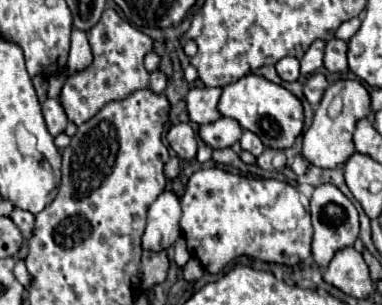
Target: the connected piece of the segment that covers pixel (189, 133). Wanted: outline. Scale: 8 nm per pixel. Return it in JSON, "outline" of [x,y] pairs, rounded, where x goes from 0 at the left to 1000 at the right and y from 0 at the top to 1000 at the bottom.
{"outline":[[[469,403],[448,416],[437,436],[437,469],[453,482],[463,515],[479,528],[500,528],[516,508],[516,462],[510,462],[510,436],[495,403]]]}

